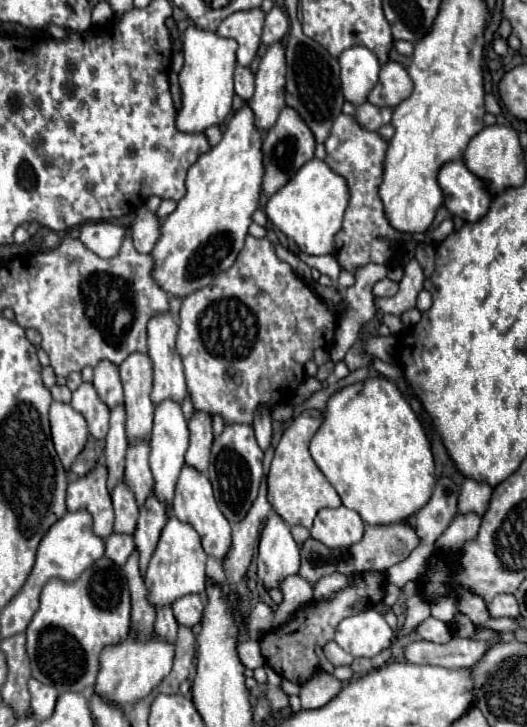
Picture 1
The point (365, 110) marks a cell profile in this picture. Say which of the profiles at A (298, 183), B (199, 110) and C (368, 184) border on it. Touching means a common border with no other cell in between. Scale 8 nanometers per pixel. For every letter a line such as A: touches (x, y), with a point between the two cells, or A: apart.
A: apart
B: apart
C: touches (360, 125)

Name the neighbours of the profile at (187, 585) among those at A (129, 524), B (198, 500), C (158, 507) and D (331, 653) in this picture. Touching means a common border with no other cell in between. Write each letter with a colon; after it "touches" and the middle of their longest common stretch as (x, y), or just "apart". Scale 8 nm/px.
A: apart
B: touches (195, 530)
C: touches (155, 547)
D: apart

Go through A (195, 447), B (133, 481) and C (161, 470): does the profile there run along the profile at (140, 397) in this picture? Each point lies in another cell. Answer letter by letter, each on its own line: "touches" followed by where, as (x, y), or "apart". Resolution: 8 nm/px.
A: apart
B: touches (139, 441)
C: touches (152, 423)

